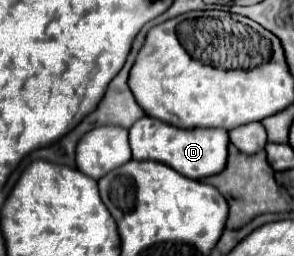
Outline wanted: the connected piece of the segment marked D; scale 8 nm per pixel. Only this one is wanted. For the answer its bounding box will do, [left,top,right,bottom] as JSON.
[129,117,229,179]

